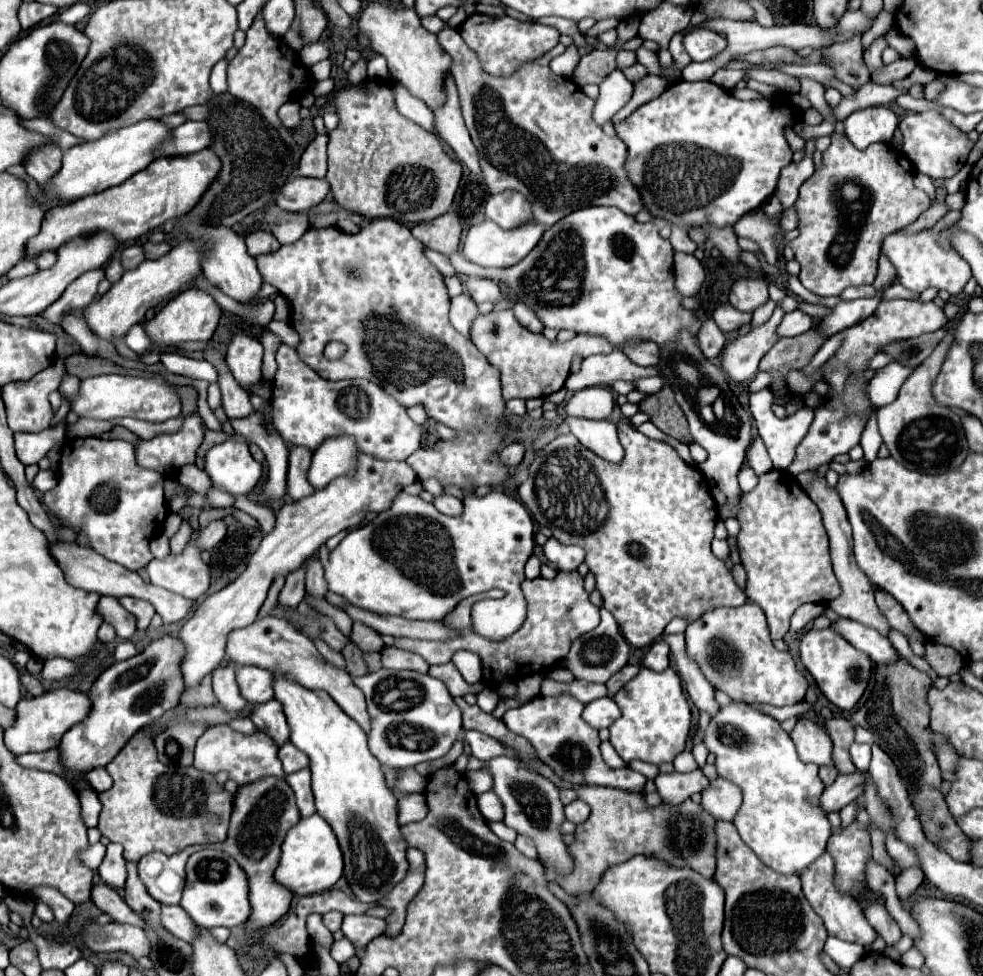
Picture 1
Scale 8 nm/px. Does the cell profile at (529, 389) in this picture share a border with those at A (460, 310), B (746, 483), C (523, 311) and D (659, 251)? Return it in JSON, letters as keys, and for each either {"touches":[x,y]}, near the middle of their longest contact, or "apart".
{"A":{"touches":[472,324]},"B":"apart","C":{"touches":[523,325]},"D":{"touches":[598,336]}}

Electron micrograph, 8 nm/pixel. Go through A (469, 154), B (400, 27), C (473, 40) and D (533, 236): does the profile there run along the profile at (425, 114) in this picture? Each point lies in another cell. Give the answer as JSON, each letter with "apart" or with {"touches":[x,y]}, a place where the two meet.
{"A":{"touches":[434,122]},"B":{"touches":[414,95]},"C":"apart","D":"apart"}

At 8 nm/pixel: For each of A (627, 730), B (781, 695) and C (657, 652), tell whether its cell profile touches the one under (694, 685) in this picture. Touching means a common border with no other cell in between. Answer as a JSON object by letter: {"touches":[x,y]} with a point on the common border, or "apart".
{"A":{"touches":[683,686]},"B":{"touches":[697,663]},"C":{"touches":[667,645]}}

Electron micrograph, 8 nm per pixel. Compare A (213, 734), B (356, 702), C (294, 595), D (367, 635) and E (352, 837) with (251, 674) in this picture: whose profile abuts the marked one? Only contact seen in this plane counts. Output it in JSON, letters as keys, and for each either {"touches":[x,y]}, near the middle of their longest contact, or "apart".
{"A":"apart","B":{"touches":[255,665]},"C":"apart","D":"apart","E":{"touches":[272,685]}}

